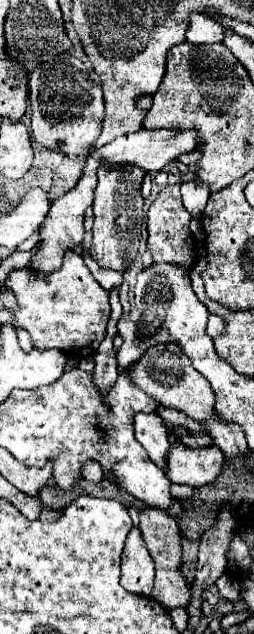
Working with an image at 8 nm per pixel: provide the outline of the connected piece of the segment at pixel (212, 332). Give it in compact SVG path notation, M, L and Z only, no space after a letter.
M210 314L210 320L208 320L208 326L206 326L206 334L210 338L216 338L224 332L224 320L218 316L218 314Z

